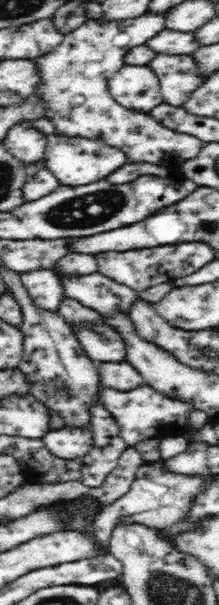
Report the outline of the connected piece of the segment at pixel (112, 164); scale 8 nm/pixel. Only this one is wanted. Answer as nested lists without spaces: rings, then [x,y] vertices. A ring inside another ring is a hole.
[[[54,133],[47,137],[42,161],[61,185],[77,187],[104,180],[108,173],[126,165],[126,155],[114,147],[108,147],[102,141],[96,141],[96,139],[90,141],[84,137],[68,137]]]

